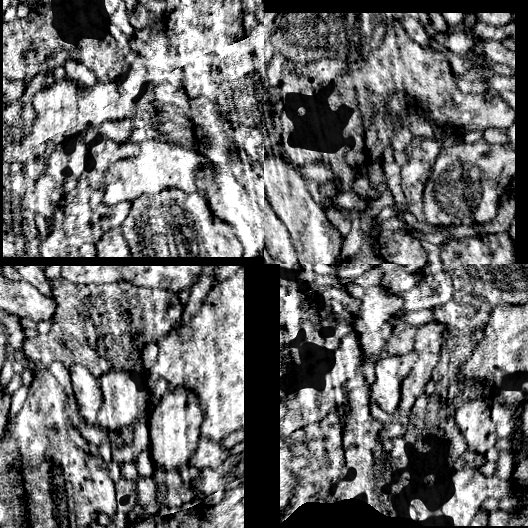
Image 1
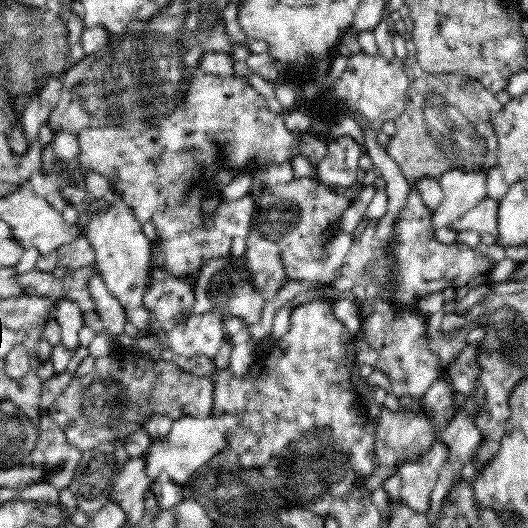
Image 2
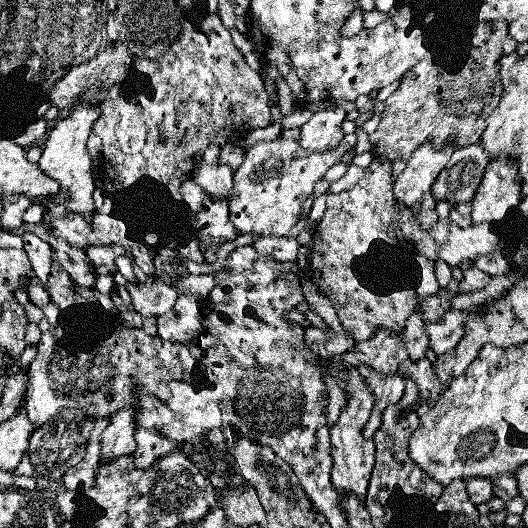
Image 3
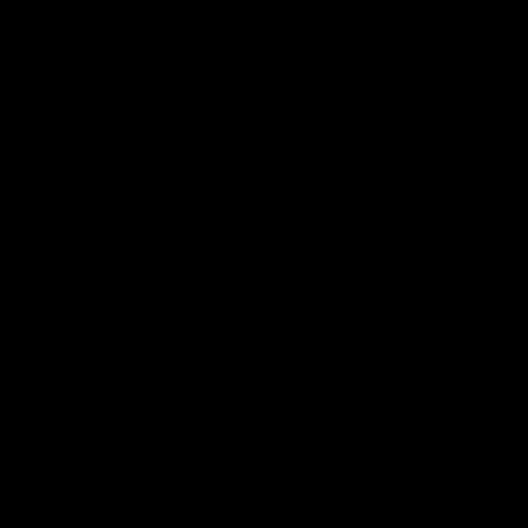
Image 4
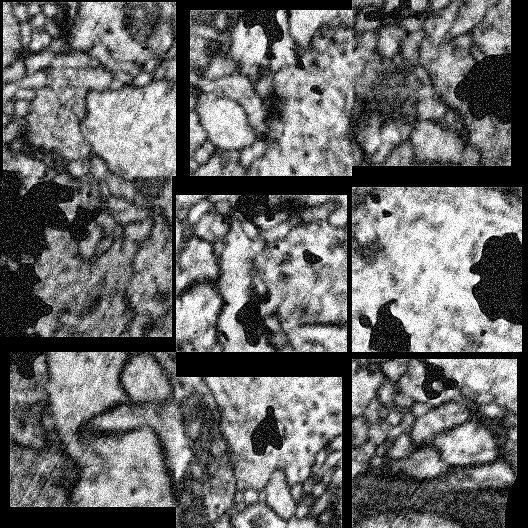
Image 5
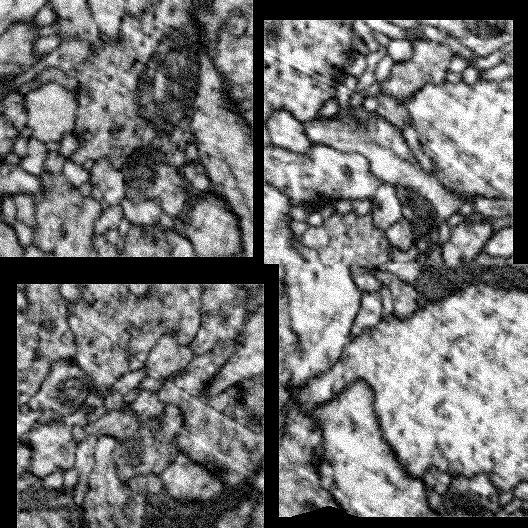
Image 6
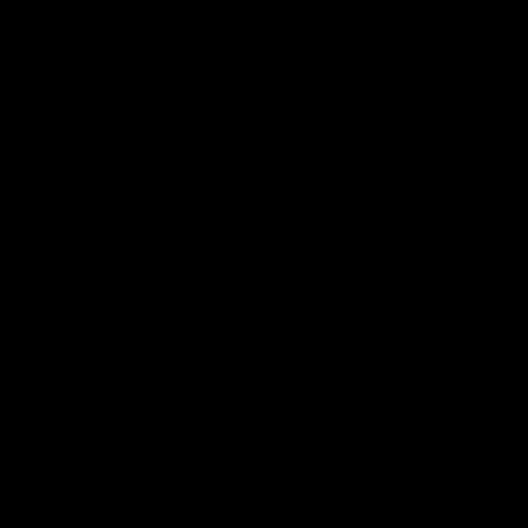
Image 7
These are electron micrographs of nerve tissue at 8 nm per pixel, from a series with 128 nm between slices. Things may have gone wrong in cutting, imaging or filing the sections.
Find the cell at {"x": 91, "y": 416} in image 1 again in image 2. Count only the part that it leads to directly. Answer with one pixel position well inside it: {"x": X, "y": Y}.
{"x": 430, "y": 189}

